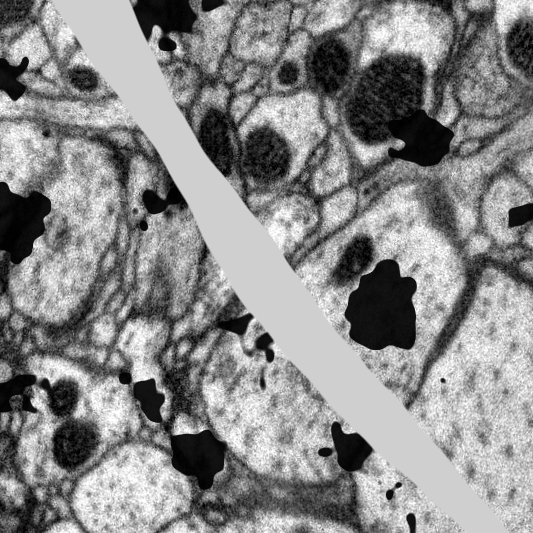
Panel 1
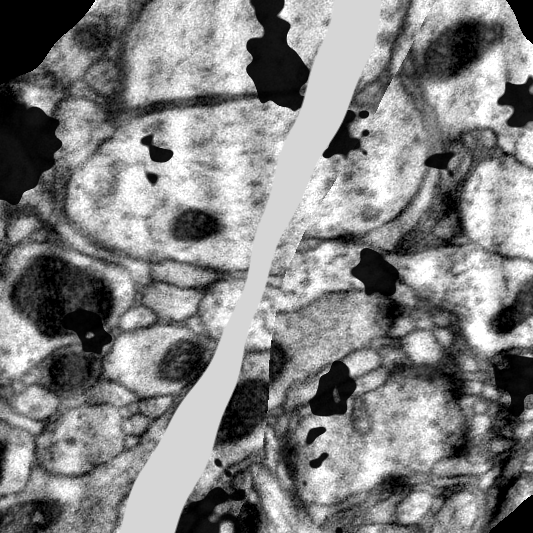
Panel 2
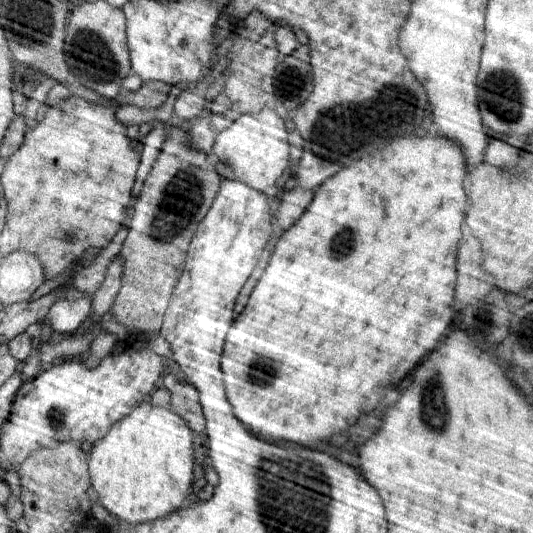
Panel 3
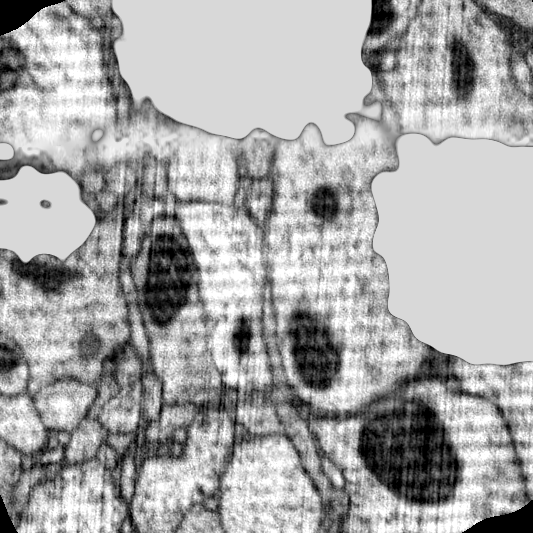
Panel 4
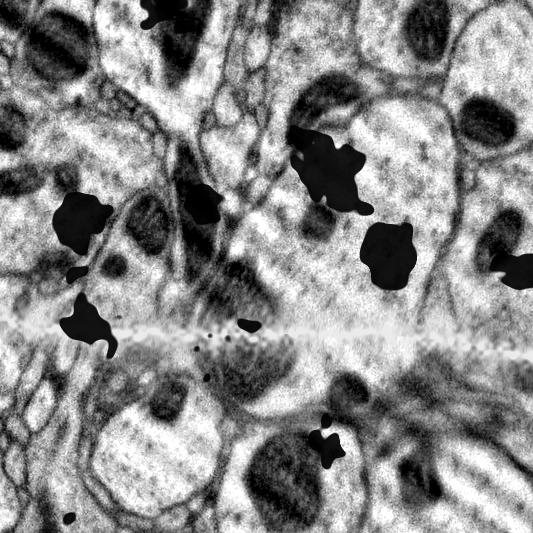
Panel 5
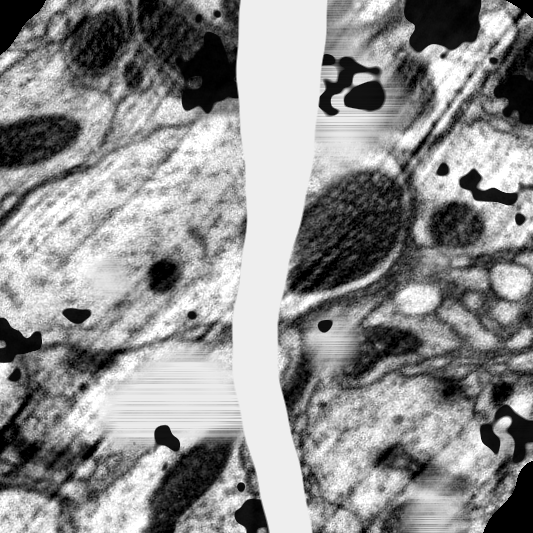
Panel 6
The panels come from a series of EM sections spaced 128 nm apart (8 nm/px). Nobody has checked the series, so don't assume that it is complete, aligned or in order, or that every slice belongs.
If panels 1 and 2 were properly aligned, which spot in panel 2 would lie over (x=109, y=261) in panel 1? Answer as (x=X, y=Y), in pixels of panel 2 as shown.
(x=360, y=371)

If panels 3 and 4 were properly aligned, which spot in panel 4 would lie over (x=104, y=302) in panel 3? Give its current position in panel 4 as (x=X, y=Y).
(x=158, y=380)

